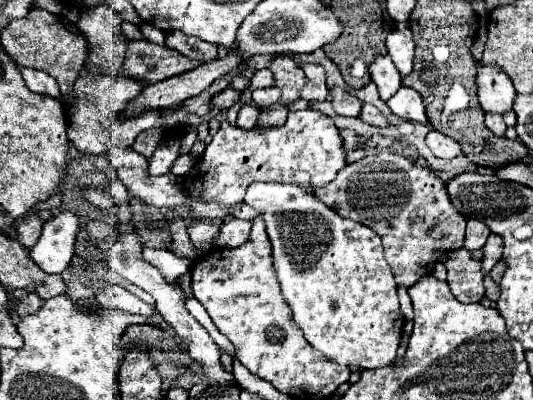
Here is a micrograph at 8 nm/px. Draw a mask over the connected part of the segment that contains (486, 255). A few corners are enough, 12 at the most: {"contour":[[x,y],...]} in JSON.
{"contour":[[491,233],[483,247],[485,273],[501,259],[503,239]]}

